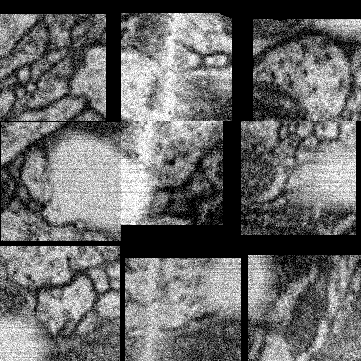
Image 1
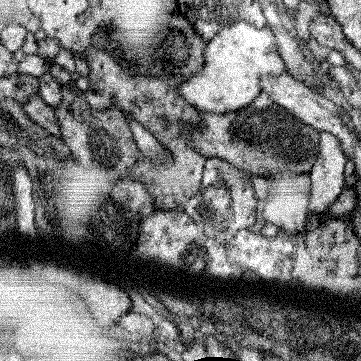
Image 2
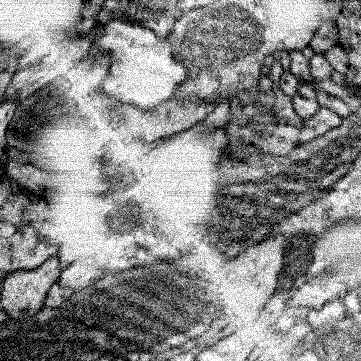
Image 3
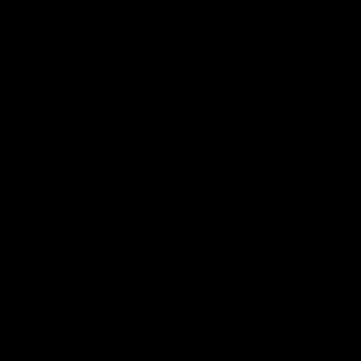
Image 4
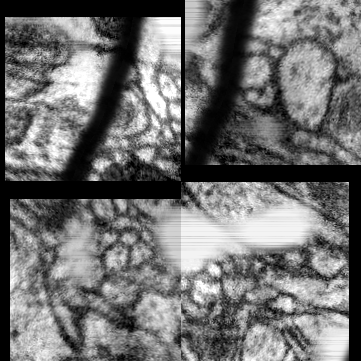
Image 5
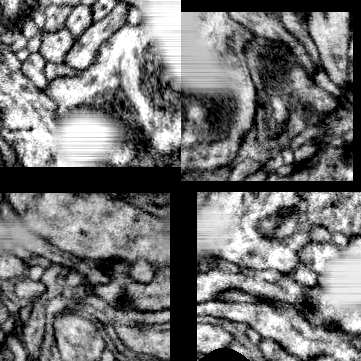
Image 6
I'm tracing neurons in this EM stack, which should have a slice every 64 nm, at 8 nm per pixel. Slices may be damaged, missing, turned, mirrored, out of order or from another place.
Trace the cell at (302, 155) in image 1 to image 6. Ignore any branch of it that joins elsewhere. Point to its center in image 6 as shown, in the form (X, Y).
(80, 20)

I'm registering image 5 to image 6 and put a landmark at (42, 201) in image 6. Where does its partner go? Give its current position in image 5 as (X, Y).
(218, 191)

